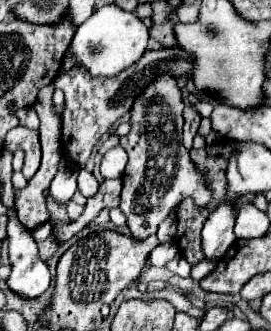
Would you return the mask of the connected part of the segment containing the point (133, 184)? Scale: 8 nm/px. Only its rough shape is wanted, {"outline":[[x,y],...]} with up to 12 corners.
{"outline":[[163,73],[135,99],[121,211],[135,239],[213,191],[181,143],[183,95]]}

